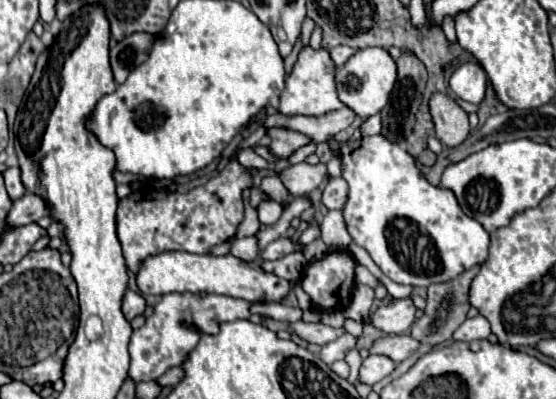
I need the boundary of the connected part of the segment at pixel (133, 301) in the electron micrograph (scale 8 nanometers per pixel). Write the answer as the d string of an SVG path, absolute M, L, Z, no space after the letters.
M126 290L124 294L124 300L122 300L122 312L126 316L126 320L132 320L134 316L142 314L146 308L146 302L142 298L142 294L138 292L132 292L132 290Z

